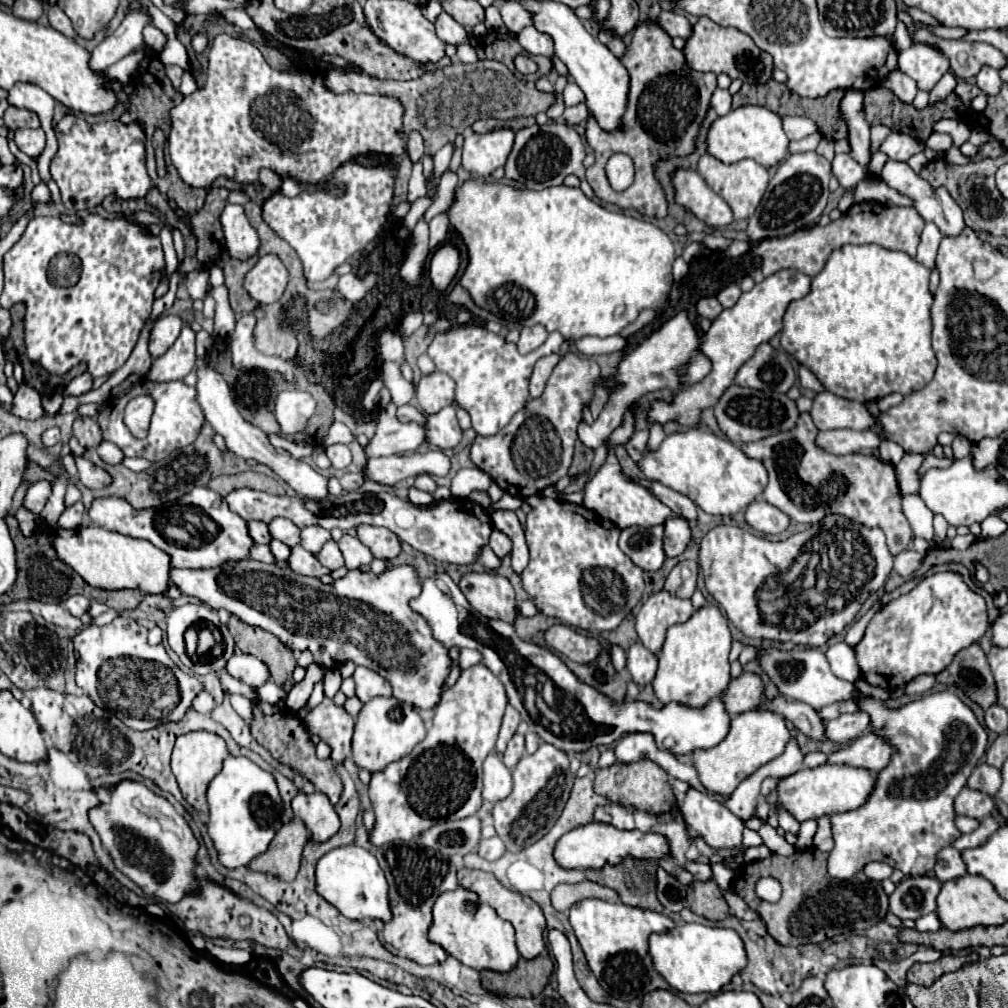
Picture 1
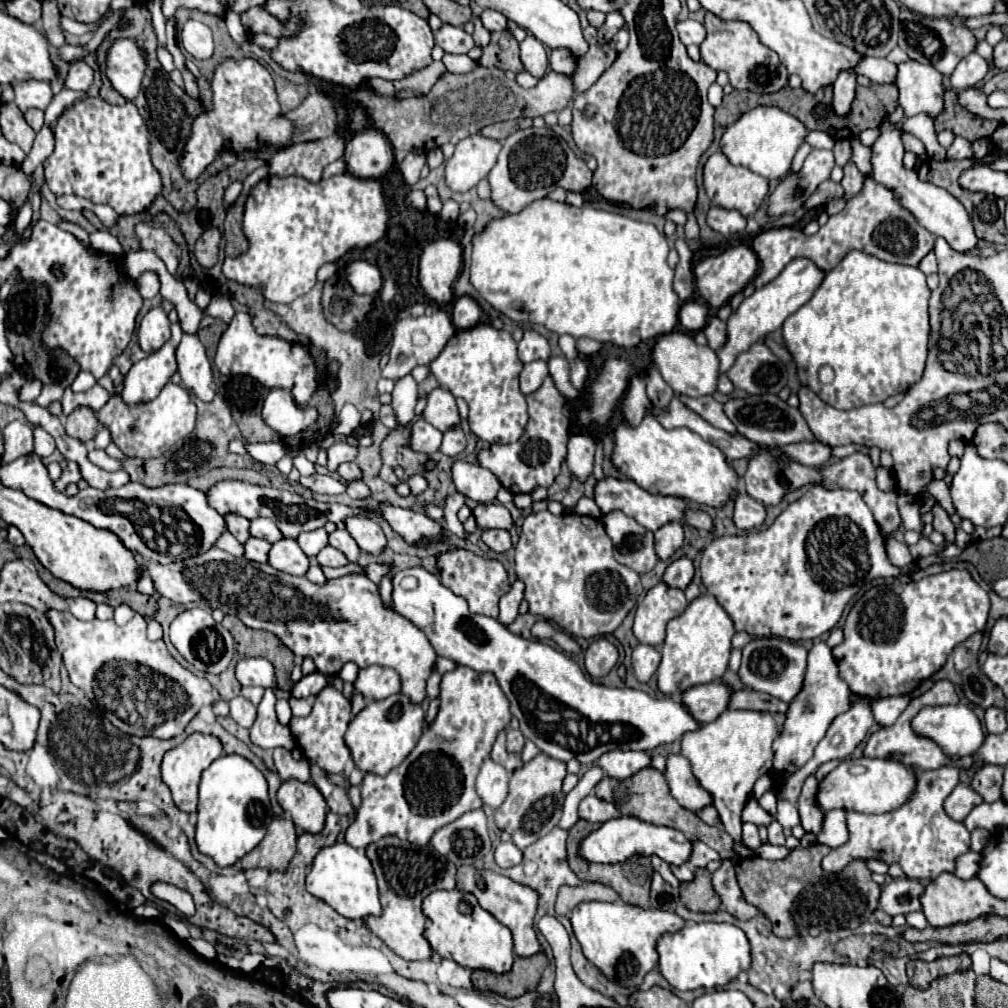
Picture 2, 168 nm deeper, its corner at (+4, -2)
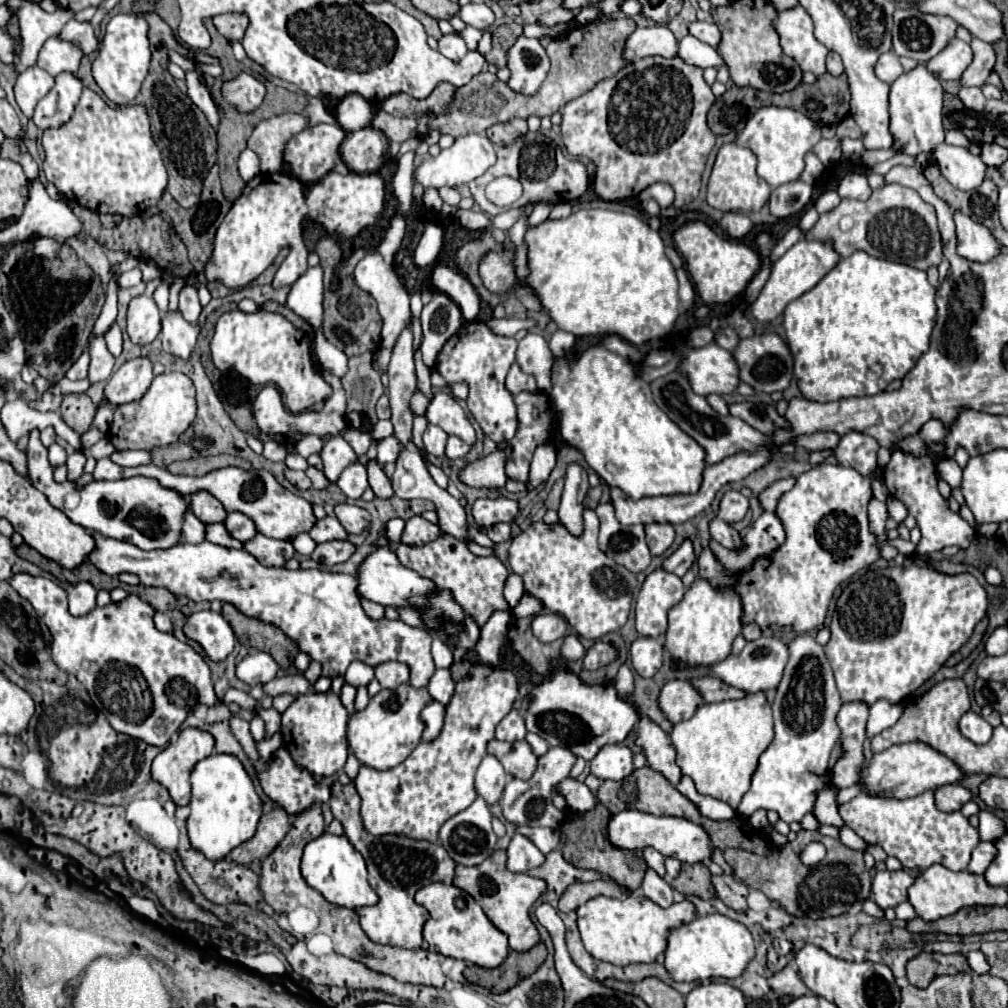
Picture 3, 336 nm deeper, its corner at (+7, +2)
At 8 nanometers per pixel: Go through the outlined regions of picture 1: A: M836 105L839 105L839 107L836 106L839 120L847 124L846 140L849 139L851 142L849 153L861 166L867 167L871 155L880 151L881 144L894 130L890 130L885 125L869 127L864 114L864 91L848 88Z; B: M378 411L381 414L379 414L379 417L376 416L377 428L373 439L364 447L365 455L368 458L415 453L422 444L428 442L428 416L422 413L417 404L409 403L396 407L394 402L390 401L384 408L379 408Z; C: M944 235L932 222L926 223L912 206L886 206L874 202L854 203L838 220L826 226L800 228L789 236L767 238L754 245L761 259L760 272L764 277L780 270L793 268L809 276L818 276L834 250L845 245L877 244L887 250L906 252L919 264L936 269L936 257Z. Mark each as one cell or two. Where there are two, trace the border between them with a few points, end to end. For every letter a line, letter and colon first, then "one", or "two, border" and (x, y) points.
A: two, border (870, 127), (868, 149), (872, 154)
B: two, border (396, 407), (395, 416), (400, 421), (419, 421), (426, 424)
C: two, border (926, 223), (920, 233), (920, 240), (914, 258)

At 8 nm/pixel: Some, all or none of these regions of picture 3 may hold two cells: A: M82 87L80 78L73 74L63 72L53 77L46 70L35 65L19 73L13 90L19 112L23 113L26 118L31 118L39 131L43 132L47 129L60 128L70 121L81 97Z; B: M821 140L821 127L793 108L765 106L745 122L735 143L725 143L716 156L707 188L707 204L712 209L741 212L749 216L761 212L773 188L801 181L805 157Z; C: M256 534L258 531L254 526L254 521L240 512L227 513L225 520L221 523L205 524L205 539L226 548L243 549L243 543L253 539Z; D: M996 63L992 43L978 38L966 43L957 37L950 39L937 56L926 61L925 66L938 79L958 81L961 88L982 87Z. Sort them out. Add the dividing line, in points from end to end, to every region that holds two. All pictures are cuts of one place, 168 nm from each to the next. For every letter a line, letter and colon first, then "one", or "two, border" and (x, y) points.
A: two, border (55, 77), (52, 87), (35, 105), (32, 118)
B: two, border (734, 143), (747, 147), (753, 153), (756, 157), (756, 172), (772, 188)
C: two, border (220, 523), (235, 539), (243, 542)
D: two, border (969, 42), (972, 57), (958, 80)

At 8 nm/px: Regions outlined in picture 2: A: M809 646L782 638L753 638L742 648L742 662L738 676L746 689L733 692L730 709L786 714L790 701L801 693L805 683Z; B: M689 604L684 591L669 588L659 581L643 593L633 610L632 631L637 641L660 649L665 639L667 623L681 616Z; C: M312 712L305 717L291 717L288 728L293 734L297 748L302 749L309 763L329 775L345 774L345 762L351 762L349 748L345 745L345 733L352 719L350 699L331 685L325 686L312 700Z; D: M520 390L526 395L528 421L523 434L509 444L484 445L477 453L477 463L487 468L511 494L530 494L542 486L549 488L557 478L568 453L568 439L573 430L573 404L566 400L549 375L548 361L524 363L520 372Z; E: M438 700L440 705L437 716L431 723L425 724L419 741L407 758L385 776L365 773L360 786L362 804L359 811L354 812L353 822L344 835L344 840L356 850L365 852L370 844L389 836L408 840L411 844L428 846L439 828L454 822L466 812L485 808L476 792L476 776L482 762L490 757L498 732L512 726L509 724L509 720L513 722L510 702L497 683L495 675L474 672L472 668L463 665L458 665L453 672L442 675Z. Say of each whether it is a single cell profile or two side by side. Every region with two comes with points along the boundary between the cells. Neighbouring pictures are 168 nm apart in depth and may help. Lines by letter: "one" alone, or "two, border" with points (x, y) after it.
A: two, border (746, 688), (749, 687), (763, 691), (788, 703)
B: one
C: one
D: two, border (548, 375), (539, 387), (526, 395)
E: one

